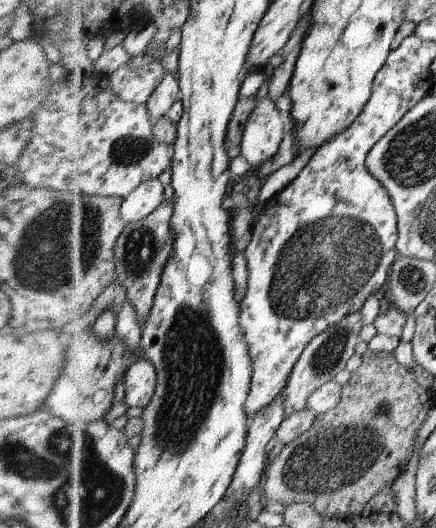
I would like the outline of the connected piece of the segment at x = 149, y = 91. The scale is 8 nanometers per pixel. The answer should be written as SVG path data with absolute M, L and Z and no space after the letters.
M147 62L134 72L130 71L130 66L131 64L124 64L109 75L112 88L123 101L147 105L167 73L165 63Z

